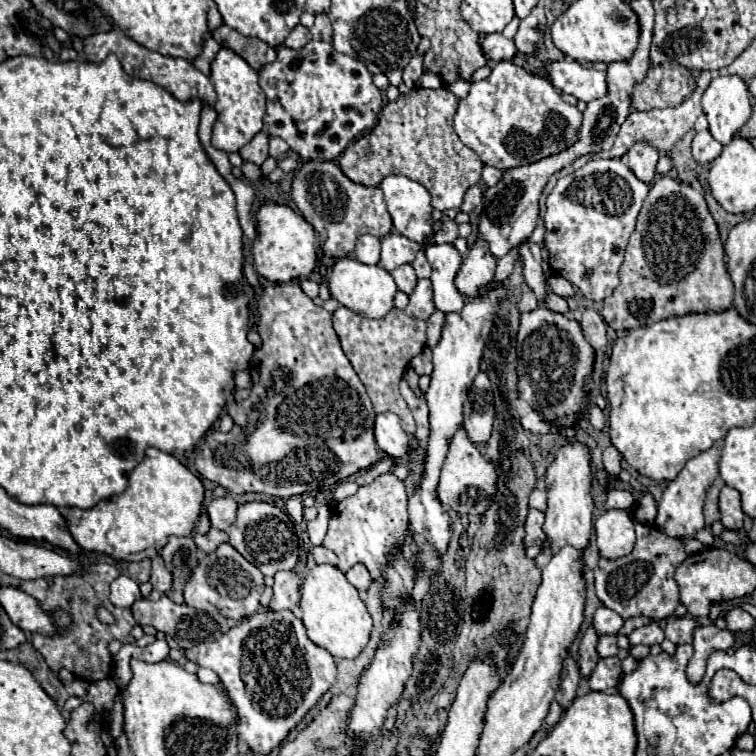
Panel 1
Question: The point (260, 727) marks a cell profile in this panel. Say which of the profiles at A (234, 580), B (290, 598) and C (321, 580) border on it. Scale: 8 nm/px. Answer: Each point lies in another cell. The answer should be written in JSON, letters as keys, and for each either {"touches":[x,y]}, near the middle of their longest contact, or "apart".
{"A":{"touches":[247,617]},"B":{"touches":[278,610]},"C":{"touches":[315,642]}}

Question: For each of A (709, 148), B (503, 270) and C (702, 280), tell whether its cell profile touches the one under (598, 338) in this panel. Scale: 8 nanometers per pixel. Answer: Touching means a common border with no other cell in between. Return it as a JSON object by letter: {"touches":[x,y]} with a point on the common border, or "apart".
{"A":"apart","B":"apart","C":{"touches":[603,318]}}

